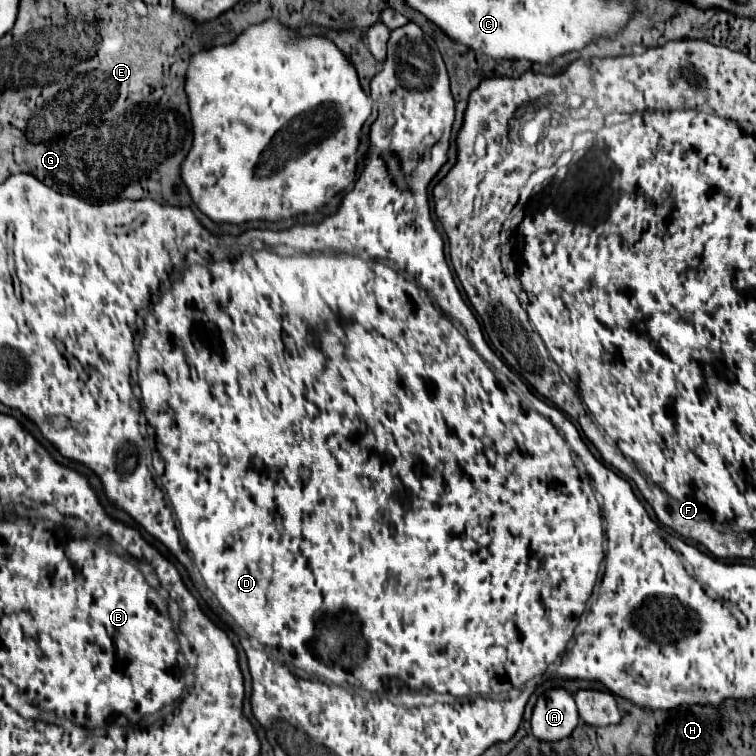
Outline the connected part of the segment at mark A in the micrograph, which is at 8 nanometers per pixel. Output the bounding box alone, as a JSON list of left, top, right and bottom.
[532,688,580,740]

